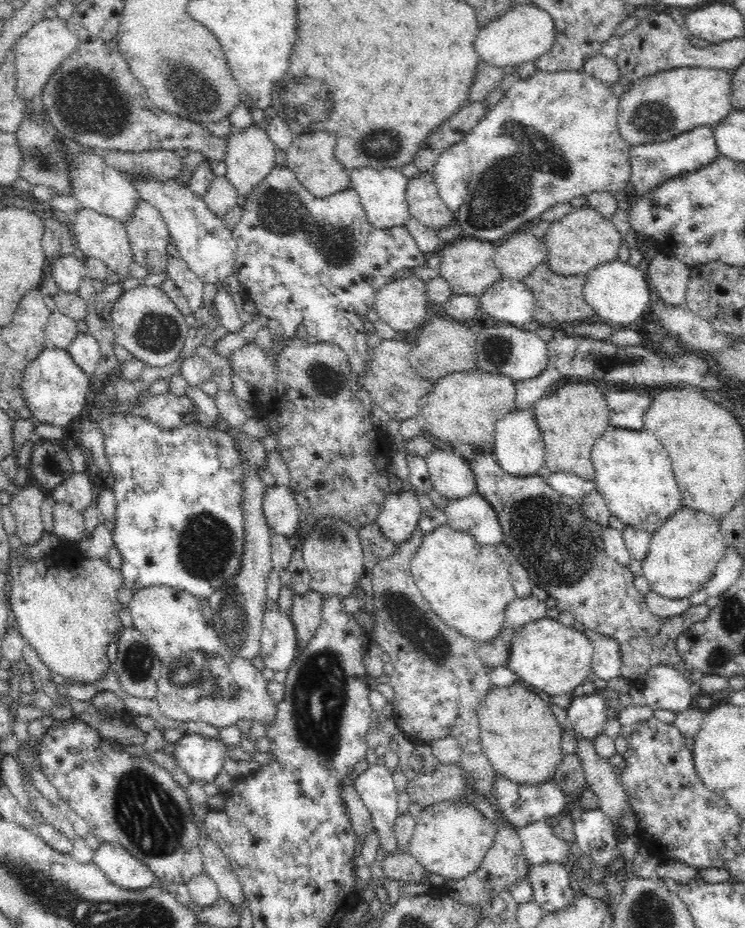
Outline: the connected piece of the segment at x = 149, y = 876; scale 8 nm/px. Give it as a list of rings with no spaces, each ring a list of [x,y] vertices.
[[[100,842],[93,851],[93,862],[112,884],[126,890],[142,890],[157,884],[156,875],[118,843]]]

